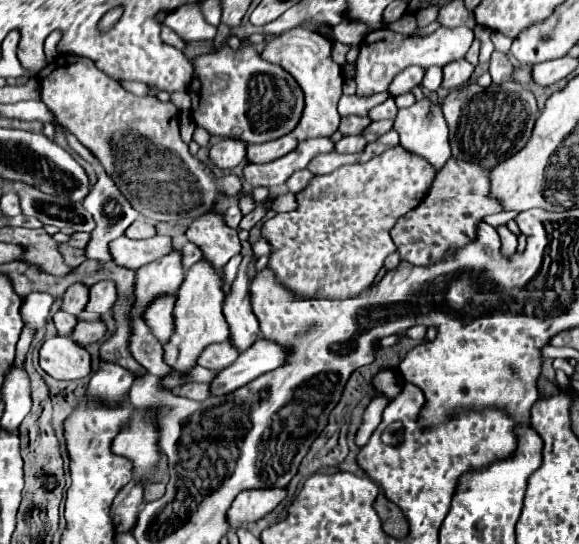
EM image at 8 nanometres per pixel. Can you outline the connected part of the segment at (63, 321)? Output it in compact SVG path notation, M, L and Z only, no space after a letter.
M56 312L54 314L54 326L56 326L56 330L58 330L58 334L62 334L62 336L70 336L72 334L72 330L74 330L74 326L78 324L78 320L74 320L74 316L72 314L68 314L68 312Z

